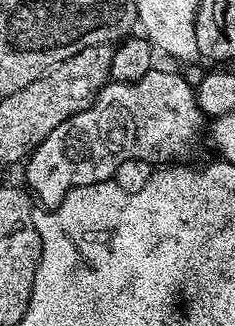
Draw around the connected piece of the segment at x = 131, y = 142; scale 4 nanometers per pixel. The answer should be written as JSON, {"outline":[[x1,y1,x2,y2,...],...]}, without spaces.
{"outline":[[154,69,147,72,138,83,106,82,98,90,97,99,90,107,81,107,67,121,55,125,45,140,32,148,24,164,25,179,30,187,28,190,33,190,38,201,52,209,61,204,65,192,73,187,110,182,119,165,128,159,142,159,152,165,169,165,184,160,181,158,188,153,193,134,201,127,201,120,203,114,197,104,194,84,189,84,183,76,173,71]]}

